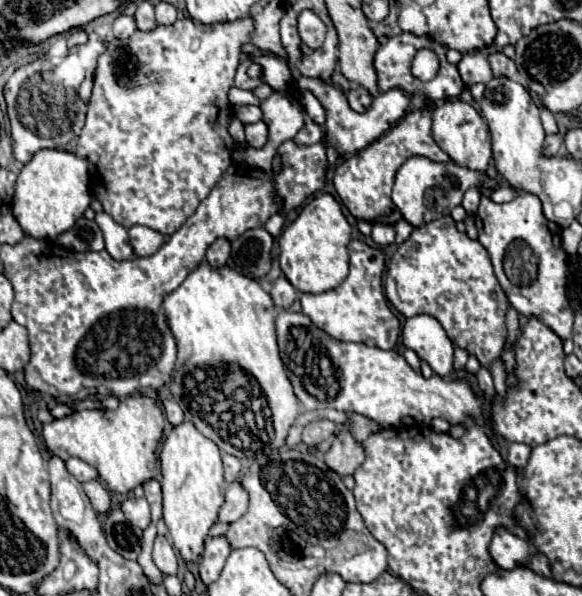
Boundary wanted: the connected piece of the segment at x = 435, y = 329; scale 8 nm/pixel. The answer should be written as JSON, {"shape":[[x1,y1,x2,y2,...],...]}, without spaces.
{"shape":[[419,314,409,318,403,326,403,344,415,350,435,374,447,376,453,370,453,342,433,316]]}

